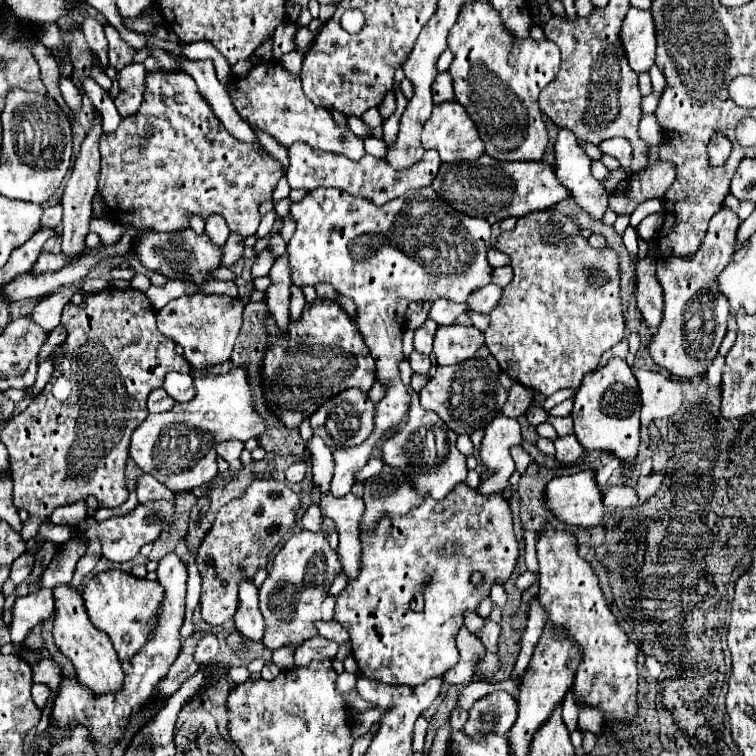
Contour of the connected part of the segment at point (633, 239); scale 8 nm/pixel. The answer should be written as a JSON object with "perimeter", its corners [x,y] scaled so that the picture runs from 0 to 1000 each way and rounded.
{"perimeter":[[[832,299],[829,304],[827,304],[827,310],[824,310],[824,320],[827,320],[827,325],[829,325],[829,333],[832,333],[832,339],[840,344],[843,341],[843,307]]]}

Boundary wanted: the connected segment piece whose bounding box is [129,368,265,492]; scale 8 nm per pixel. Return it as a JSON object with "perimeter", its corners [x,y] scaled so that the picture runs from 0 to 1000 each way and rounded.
{"perimeter":[[[324,487],[290,497],[261,497],[255,508],[258,526],[253,532],[231,534],[216,548],[197,548],[176,571],[171,590],[173,608],[229,651],[250,651],[287,630],[287,585],[308,579],[329,582],[351,571],[348,553],[335,542],[335,521]]]}

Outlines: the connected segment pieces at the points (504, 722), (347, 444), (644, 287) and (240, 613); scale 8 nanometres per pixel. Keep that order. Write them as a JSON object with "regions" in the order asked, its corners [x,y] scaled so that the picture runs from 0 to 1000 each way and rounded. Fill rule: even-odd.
{"regions":[[[[660,913],[660,915],[634,923],[623,934],[620,952],[612,968],[620,974],[631,968],[665,971],[676,966],[681,952],[684,952],[684,926],[676,918]]],[[[462,513],[448,519],[446,524],[435,526],[419,548],[409,553],[409,561],[414,566],[414,574],[422,577],[438,595],[451,595],[451,593],[464,593],[478,587],[493,569],[493,532],[485,526],[483,519],[472,513]]],[[[843,347],[843,407],[858,434],[869,434],[877,421],[877,384],[866,368],[866,347]]],[[[332,767],[316,772],[316,807],[311,812],[311,828],[332,849],[345,849],[351,839],[351,823],[345,817],[340,778]]]]}

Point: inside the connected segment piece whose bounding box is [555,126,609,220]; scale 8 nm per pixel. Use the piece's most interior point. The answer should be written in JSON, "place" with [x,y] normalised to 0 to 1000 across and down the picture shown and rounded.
{"place":[757,218]}

